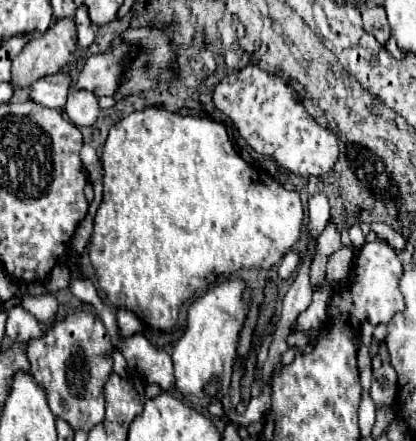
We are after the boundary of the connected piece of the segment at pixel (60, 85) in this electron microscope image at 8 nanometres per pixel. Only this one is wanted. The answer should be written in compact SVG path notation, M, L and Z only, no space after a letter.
M65 74L43 76L31 84L29 100L43 104L47 108L63 108L67 90L69 90L69 82L71 82L71 78Z

